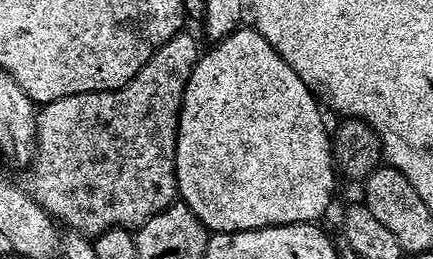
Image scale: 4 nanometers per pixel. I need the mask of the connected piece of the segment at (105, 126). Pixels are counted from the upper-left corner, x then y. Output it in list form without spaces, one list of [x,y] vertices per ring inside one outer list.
[[[183,30],[177,32],[176,35],[168,42],[164,42],[164,46],[160,46],[160,50],[156,50],[156,54],[152,54],[152,58],[148,58],[145,66],[127,82],[124,88],[116,88],[112,92],[81,92],[80,94],[72,94],[65,96],[59,100],[53,100],[50,104],[41,105],[37,109],[38,114],[38,142],[34,153],[34,162],[29,169],[30,185],[28,191],[44,211],[49,213],[52,218],[63,220],[69,231],[78,232],[87,238],[93,238],[104,234],[113,228],[128,228],[137,230],[143,224],[147,224],[152,217],[160,214],[172,203],[175,203],[178,196],[178,179],[176,178],[176,142],[178,141],[178,115],[182,112],[182,99],[184,98],[184,90],[188,86],[188,78],[192,78],[192,70],[196,66],[200,55],[200,47],[188,34],[189,31]]]

